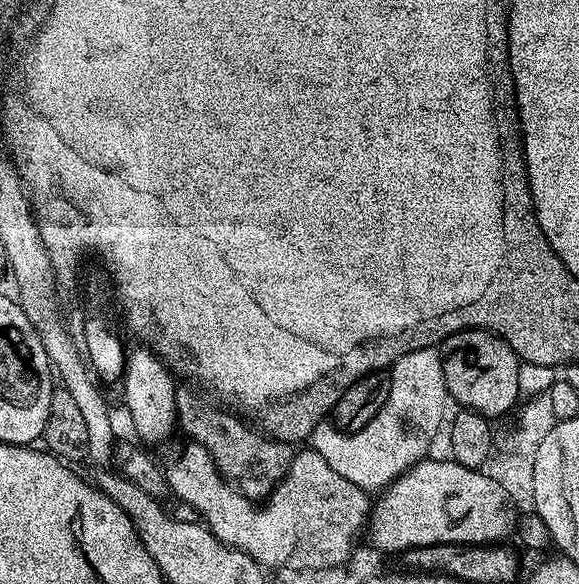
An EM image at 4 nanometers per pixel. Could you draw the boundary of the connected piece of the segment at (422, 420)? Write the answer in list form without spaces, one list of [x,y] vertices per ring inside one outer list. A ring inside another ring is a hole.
[[[438,347],[416,349],[400,357],[389,377],[388,401],[384,401],[384,409],[380,409],[364,429],[340,431],[333,422],[323,421],[316,425],[308,440],[312,450],[320,453],[340,477],[348,477],[352,485],[360,485],[367,493],[381,492],[409,467],[427,458],[446,415],[448,396],[442,372],[442,352]]]

